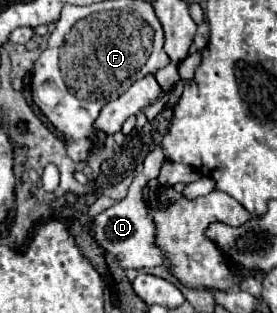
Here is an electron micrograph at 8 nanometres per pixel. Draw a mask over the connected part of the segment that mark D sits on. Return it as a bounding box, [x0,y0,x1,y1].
[89,145,165,269]

